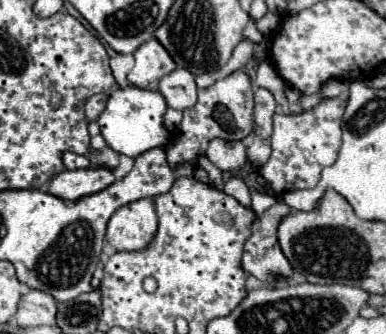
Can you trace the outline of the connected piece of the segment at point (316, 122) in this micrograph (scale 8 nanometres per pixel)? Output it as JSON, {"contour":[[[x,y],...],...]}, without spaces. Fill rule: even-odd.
{"contour":[[[340,98],[320,102],[312,112],[302,114],[274,114],[272,132],[272,156],[260,168],[260,174],[268,180],[268,186],[276,194],[284,194],[298,188],[314,188],[320,180],[320,172],[332,166],[340,150],[340,122],[346,102]]]}

